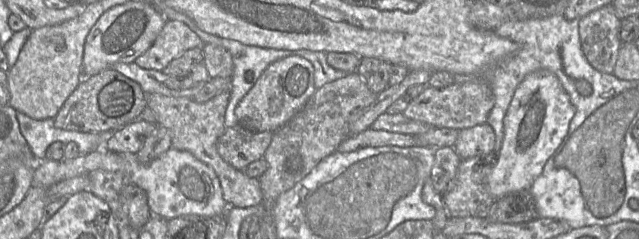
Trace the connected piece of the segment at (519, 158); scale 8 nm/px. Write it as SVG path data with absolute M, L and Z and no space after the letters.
M547 71L528 74L516 88L511 103L504 117L504 139L497 153L497 161L487 175L490 194L500 199L508 193L530 189L535 179L542 173L547 160L561 144L568 132L575 114L575 107L569 95L563 89L558 78Z

